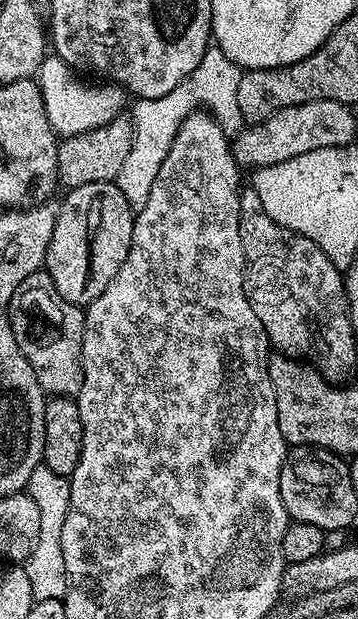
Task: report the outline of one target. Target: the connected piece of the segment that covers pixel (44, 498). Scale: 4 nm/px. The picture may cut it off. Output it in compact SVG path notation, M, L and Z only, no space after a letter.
M43 463L34 467L28 480L27 495L38 506L38 543L34 543L34 551L26 562L33 601L62 599L68 594L66 559L62 559L62 527L66 524L66 511L70 511L71 486L69 478L50 471Z

